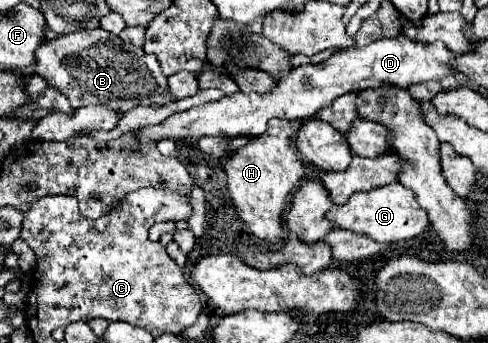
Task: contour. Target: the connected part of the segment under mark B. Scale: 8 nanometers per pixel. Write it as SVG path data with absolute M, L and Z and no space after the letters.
M82 29L76 33L60 35L54 41L44 41L36 51L34 71L46 79L52 87L58 87L74 109L86 105L104 105L114 111L130 111L132 107L164 107L174 103L164 93L166 77L154 55L146 55L142 49L128 51L120 37L104 29Z

